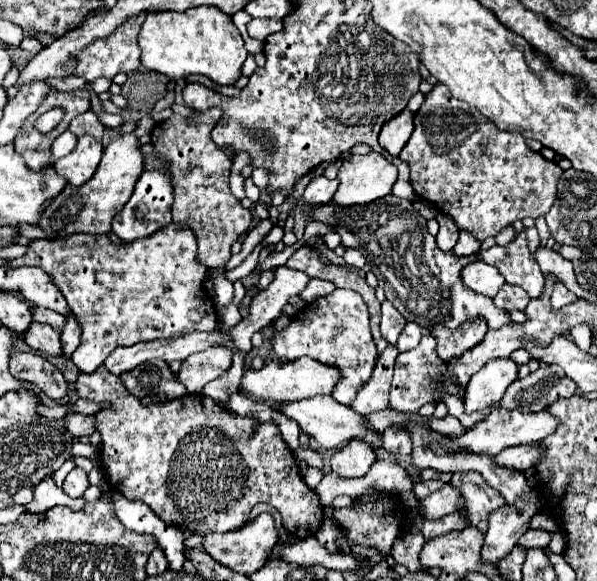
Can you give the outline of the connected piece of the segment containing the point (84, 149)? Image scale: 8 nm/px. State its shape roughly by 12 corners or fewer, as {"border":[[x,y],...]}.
{"border":[[89,135],[55,163],[69,185],[93,177],[103,145]]}

